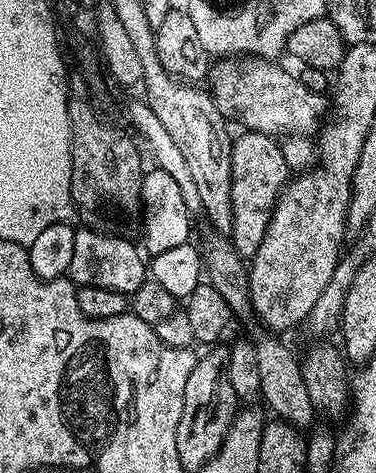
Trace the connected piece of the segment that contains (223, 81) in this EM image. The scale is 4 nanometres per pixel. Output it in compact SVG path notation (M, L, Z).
M270 59L219 60L211 68L208 81L214 84L212 96L223 117L231 122L239 121L246 131L271 135L310 135L319 128L328 113L328 101L323 94L304 87L301 76L294 74L293 77L288 70L281 69L278 63Z

